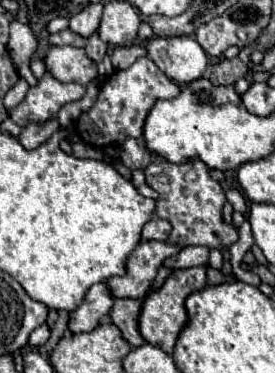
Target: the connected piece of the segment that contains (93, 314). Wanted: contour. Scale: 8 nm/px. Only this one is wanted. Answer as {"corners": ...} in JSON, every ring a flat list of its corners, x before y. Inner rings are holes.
{"corners":[[105,284,91,286,87,290,83,302,71,312,69,330,73,334,93,330,99,324,99,320,109,314,111,304,113,304,113,298,109,296,109,290,105,288]]}

